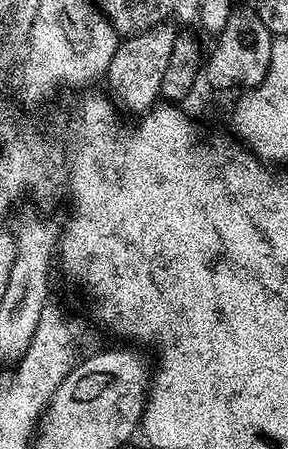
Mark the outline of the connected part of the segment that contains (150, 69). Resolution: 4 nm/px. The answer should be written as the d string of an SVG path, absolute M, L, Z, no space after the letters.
M155 25L147 31L131 34L121 42L109 65L106 82L108 81L110 89L109 96L123 110L126 108L138 115L153 108L161 94L165 70L168 68L176 37L175 30Z

